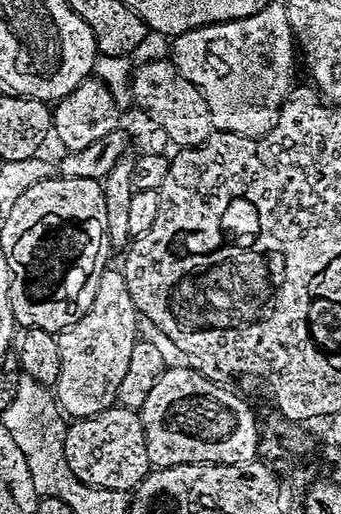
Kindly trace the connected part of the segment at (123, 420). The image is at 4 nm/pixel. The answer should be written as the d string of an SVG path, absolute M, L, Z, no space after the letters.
M111 406L95 416L71 419L66 426L64 454L72 472L95 488L111 488L129 493L137 489L138 483L152 471L144 422L132 408Z

